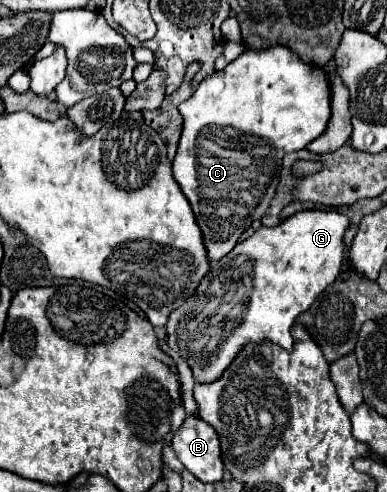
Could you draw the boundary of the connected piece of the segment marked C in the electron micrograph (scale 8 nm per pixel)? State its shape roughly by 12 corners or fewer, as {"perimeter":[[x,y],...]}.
{"perimeter":[[249,48],[179,106],[173,178],[217,262],[283,156],[325,132],[329,76]]}

